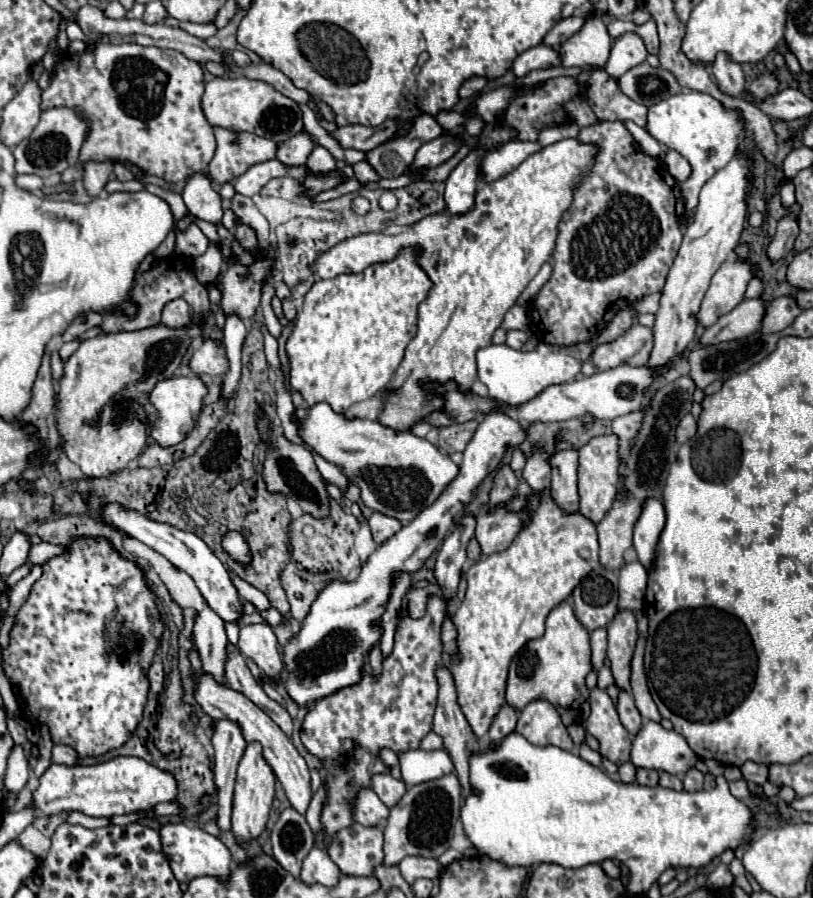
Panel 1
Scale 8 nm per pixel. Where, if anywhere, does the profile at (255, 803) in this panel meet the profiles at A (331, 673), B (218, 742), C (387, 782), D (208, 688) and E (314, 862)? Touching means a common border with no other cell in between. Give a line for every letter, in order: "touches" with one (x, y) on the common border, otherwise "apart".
A: apart
B: touches (234, 787)
C: apart
D: touches (264, 758)
E: apart

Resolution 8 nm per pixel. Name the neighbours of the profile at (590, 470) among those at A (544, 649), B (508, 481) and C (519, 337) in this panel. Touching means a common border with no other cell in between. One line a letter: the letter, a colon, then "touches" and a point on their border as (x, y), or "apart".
A: apart
B: apart
C: apart

